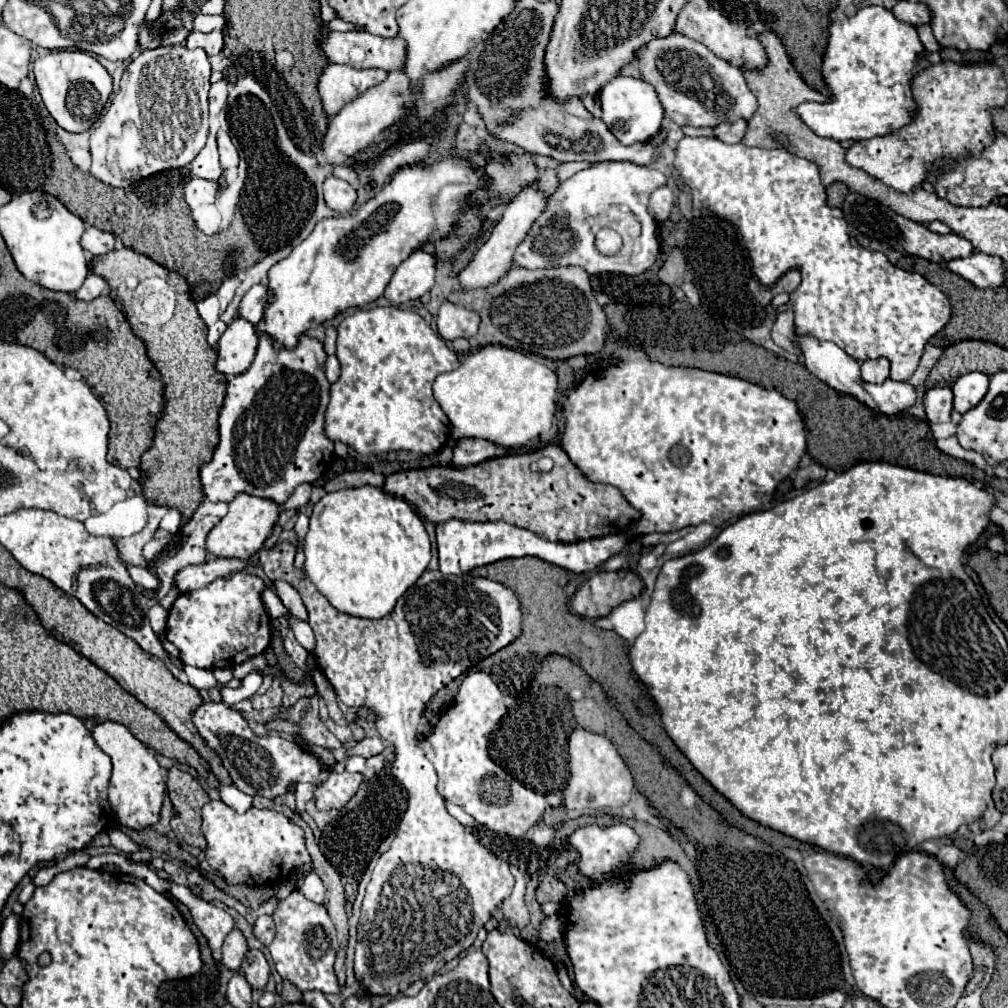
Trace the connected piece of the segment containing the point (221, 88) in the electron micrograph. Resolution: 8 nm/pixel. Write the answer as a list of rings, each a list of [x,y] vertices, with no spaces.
[[[219,80],[219,82],[211,84],[211,90],[209,90],[209,114],[219,114],[227,104],[227,96],[229,96],[229,84],[225,80]]]

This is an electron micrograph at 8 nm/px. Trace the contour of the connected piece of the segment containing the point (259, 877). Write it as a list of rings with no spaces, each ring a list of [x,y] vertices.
[[[211,800],[203,806],[201,832],[207,840],[205,858],[209,866],[225,878],[227,884],[281,884],[287,882],[291,874],[307,876],[315,872],[313,860],[305,848],[303,830],[291,822],[285,814],[275,810],[249,808],[239,814],[221,800]]]

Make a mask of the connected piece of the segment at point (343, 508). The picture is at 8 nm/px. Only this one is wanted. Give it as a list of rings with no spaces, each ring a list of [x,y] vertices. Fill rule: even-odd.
[[[375,486],[325,494],[313,508],[303,550],[309,580],[339,612],[357,618],[389,614],[431,562],[431,540],[413,506]]]

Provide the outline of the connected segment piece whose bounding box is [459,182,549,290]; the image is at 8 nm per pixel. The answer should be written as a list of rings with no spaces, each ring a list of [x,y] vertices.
[[[535,182],[525,186],[515,198],[513,202],[507,204],[507,210],[503,214],[503,218],[497,222],[497,226],[493,228],[489,240],[475,252],[473,260],[467,264],[467,268],[459,274],[459,282],[465,290],[469,288],[485,288],[489,284],[495,284],[501,276],[505,276],[505,272],[509,272],[511,264],[513,264],[513,252],[517,250],[517,246],[525,240],[527,232],[533,228],[533,224],[537,222],[537,218],[547,210],[547,200],[549,194],[543,192]]]

